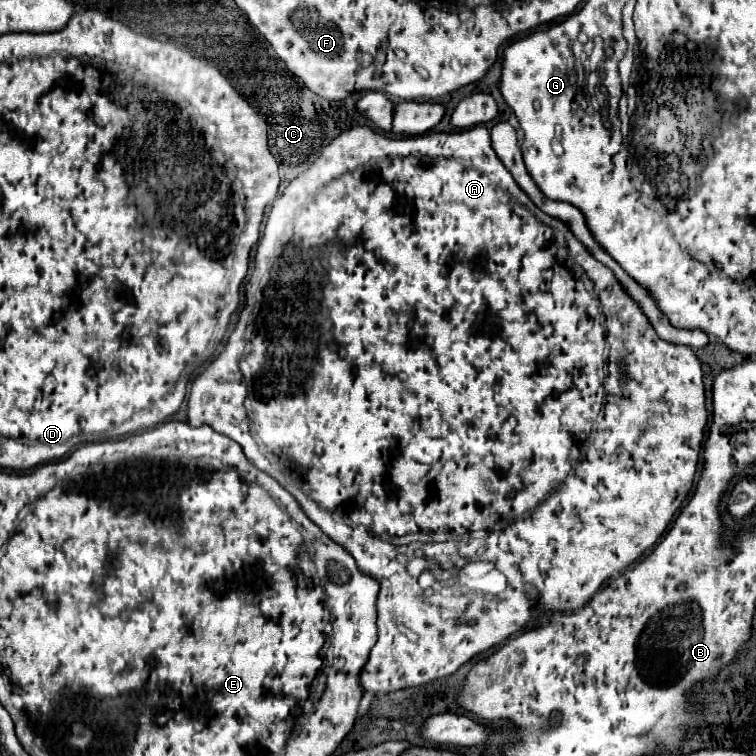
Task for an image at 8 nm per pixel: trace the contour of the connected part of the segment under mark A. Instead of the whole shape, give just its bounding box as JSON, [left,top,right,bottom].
[188,126,708,694]

